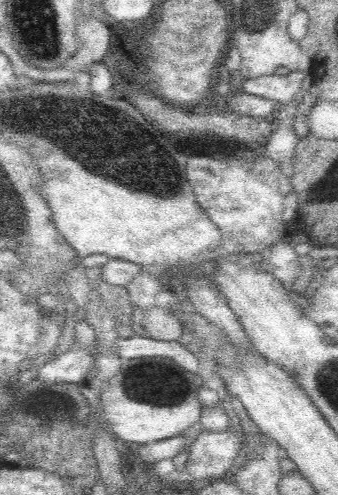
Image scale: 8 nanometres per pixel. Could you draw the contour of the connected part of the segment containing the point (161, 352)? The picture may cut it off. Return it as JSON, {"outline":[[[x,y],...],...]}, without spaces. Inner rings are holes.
{"outline":[[[132,336],[128,340],[118,338],[114,344],[114,352],[122,360],[136,360],[136,358],[176,358],[184,346],[180,342],[164,342],[146,336]]]}

